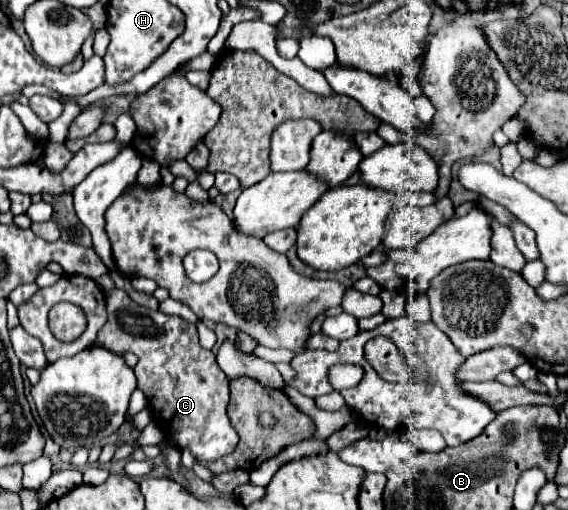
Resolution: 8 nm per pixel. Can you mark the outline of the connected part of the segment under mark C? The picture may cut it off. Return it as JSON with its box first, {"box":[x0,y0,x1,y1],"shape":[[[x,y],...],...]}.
{"box":[95,289,239,461],"shape":[[[113,289],[107,293],[107,305],[109,305],[109,321],[101,329],[95,343],[113,353],[119,353],[119,355],[125,351],[133,351],[139,357],[139,363],[135,367],[137,387],[145,393],[153,421],[161,425],[161,429],[165,433],[165,441],[173,443],[181,451],[183,449],[191,451],[191,455],[197,461],[217,461],[217,459],[227,457],[229,453],[233,453],[239,443],[239,437],[227,417],[229,377],[217,365],[215,353],[201,347],[197,327],[181,317],[165,315],[161,311],[151,311],[143,305],[137,305],[121,289]]]}

